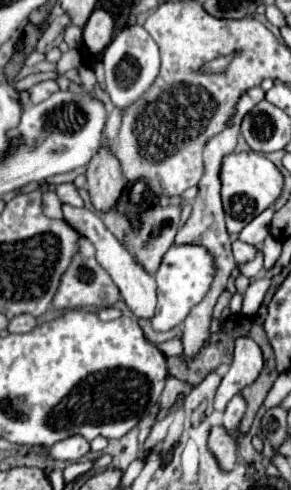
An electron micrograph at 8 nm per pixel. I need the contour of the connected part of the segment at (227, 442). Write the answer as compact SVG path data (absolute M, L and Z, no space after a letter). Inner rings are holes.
M212 428L210 436L208 436L208 448L210 452L216 456L220 468L224 472L230 472L236 464L236 442L232 436L228 436L228 432L224 432L224 428Z

